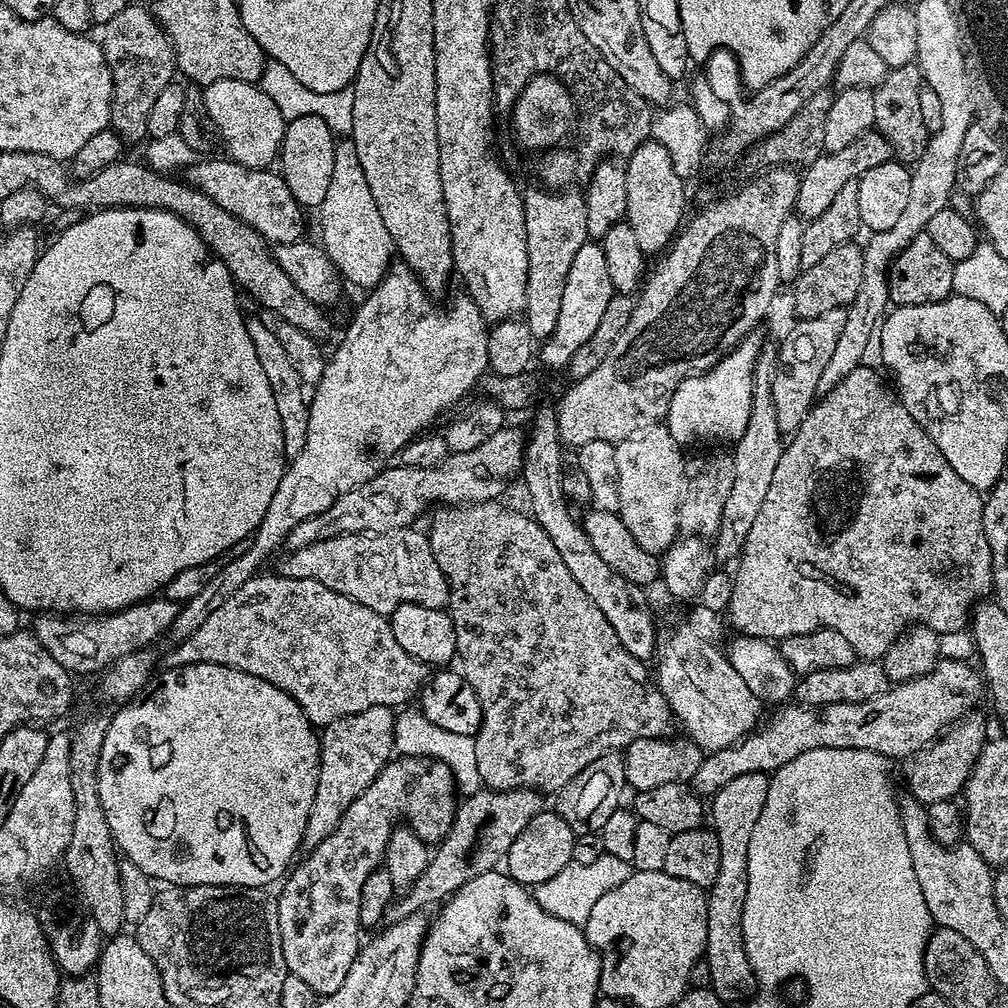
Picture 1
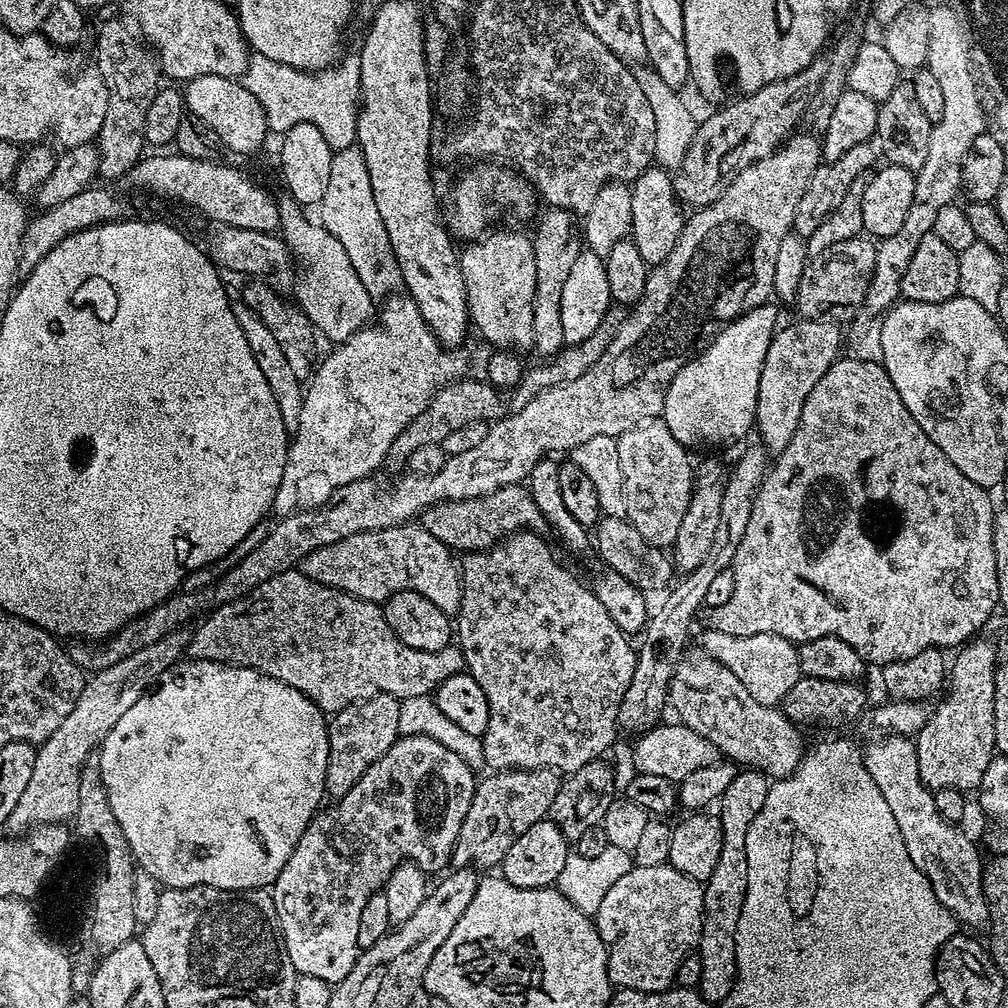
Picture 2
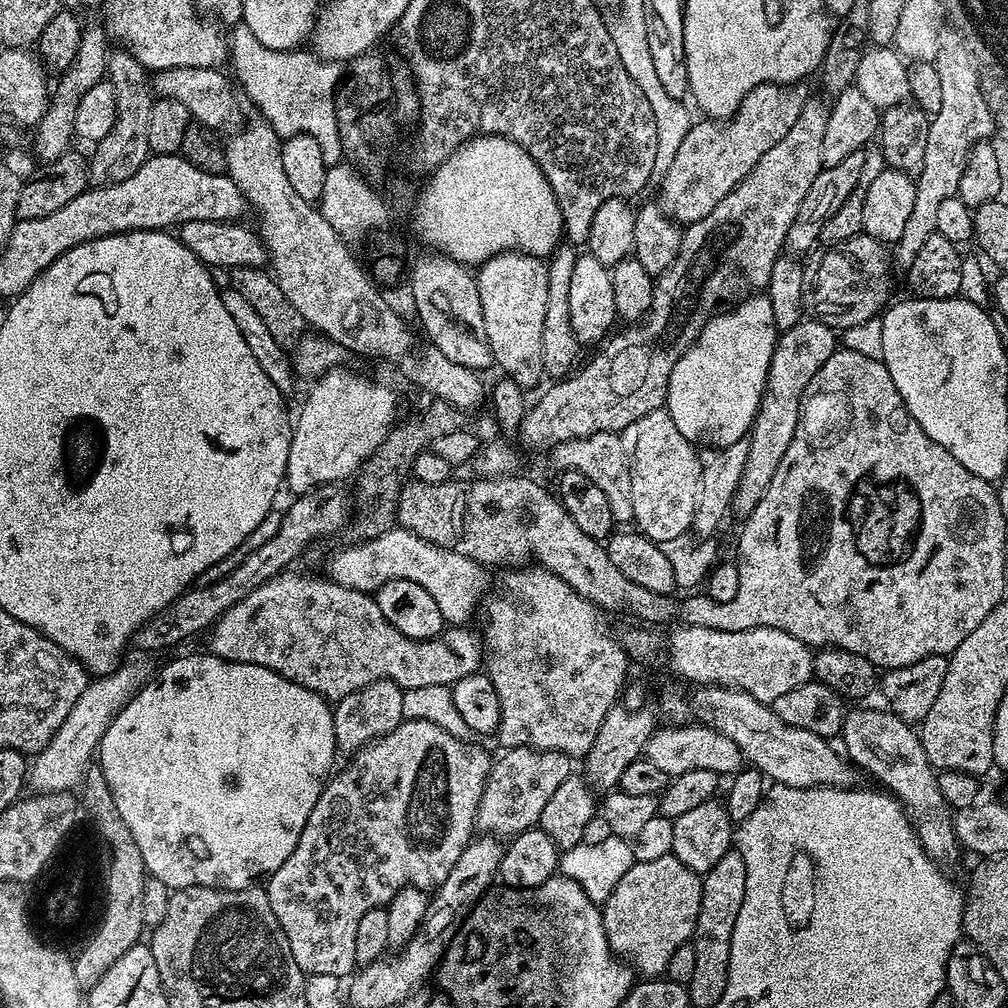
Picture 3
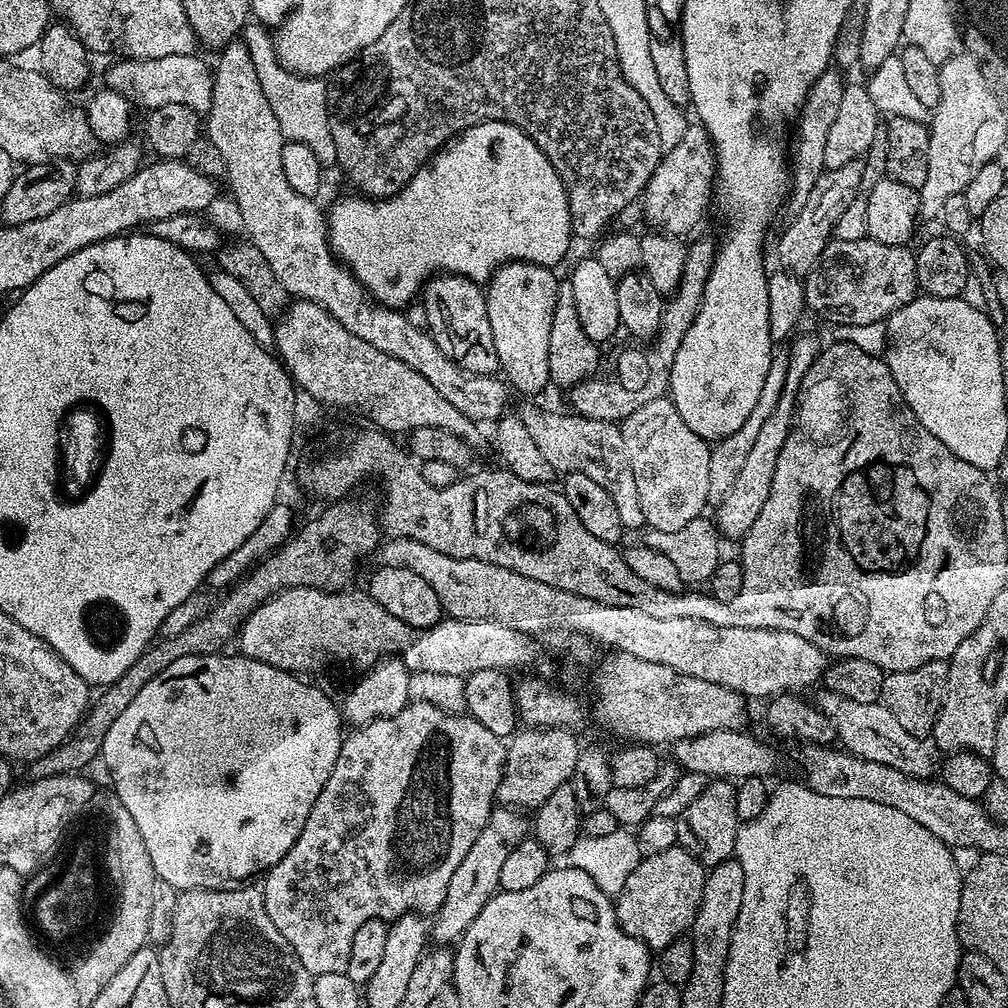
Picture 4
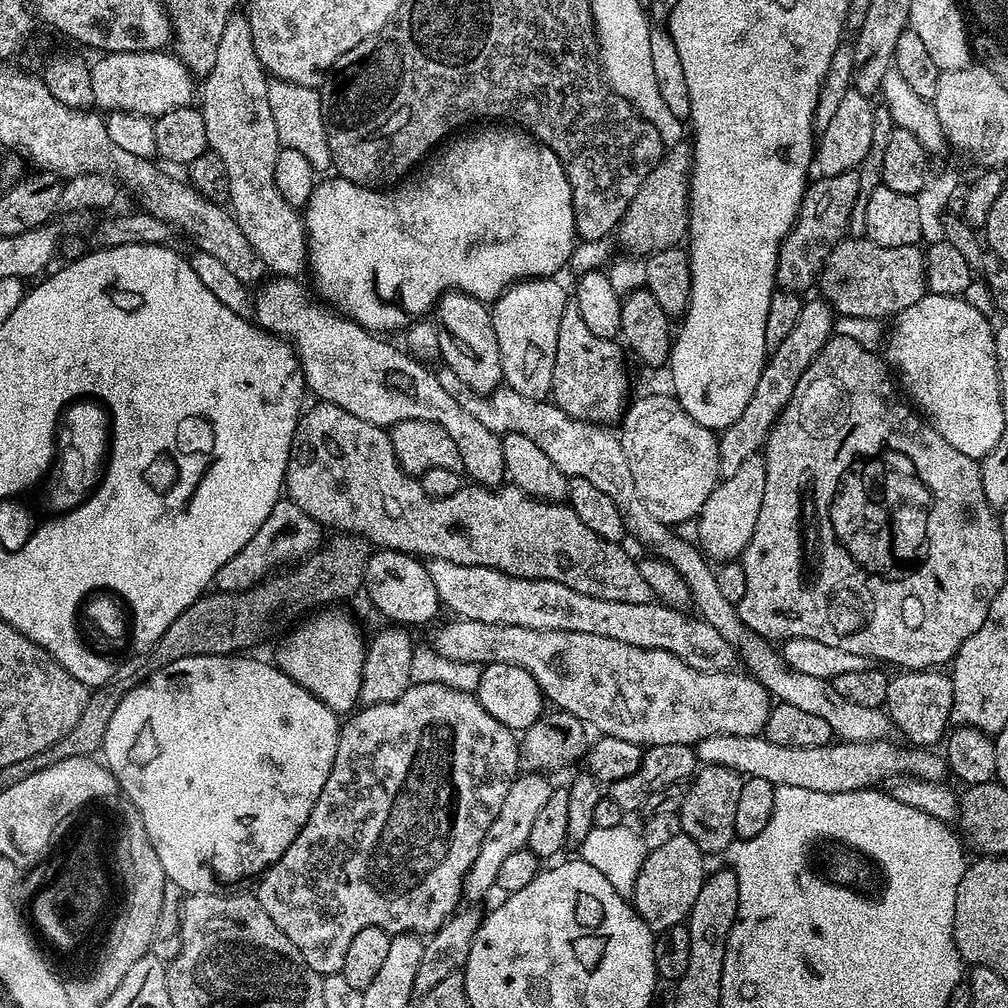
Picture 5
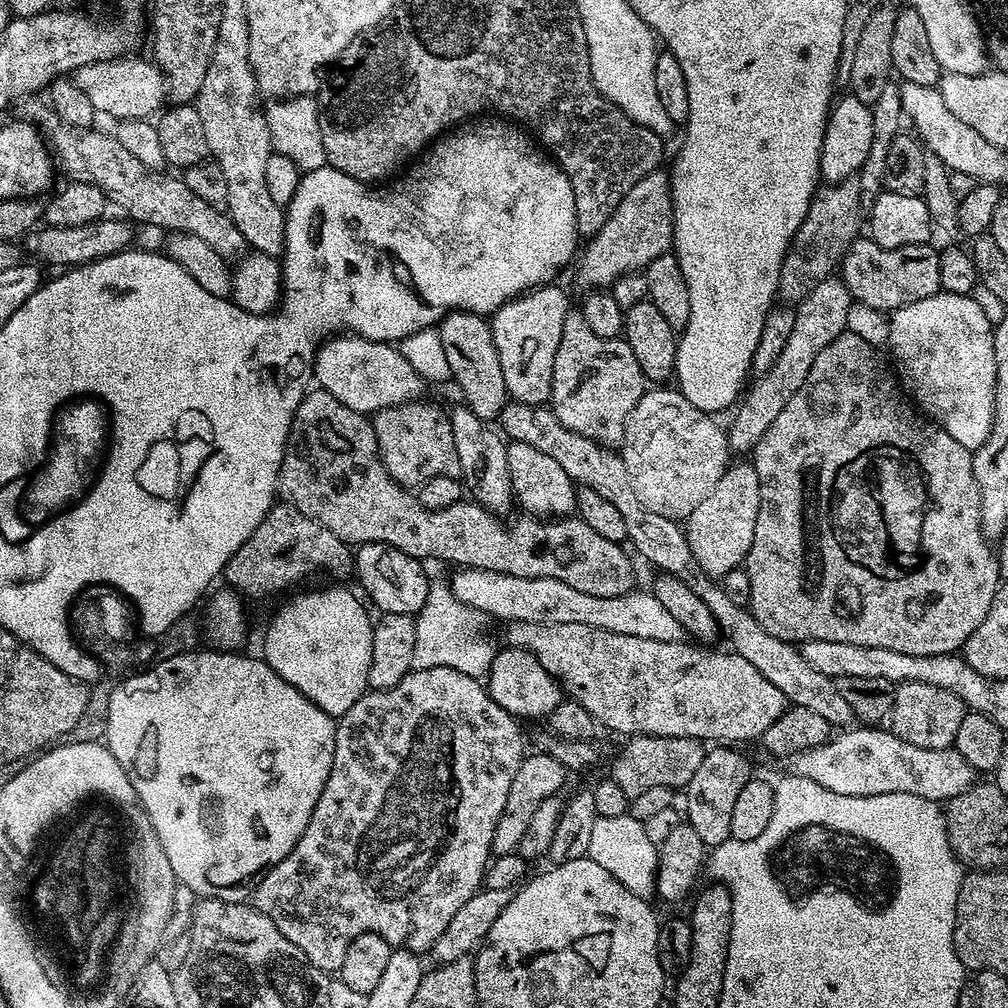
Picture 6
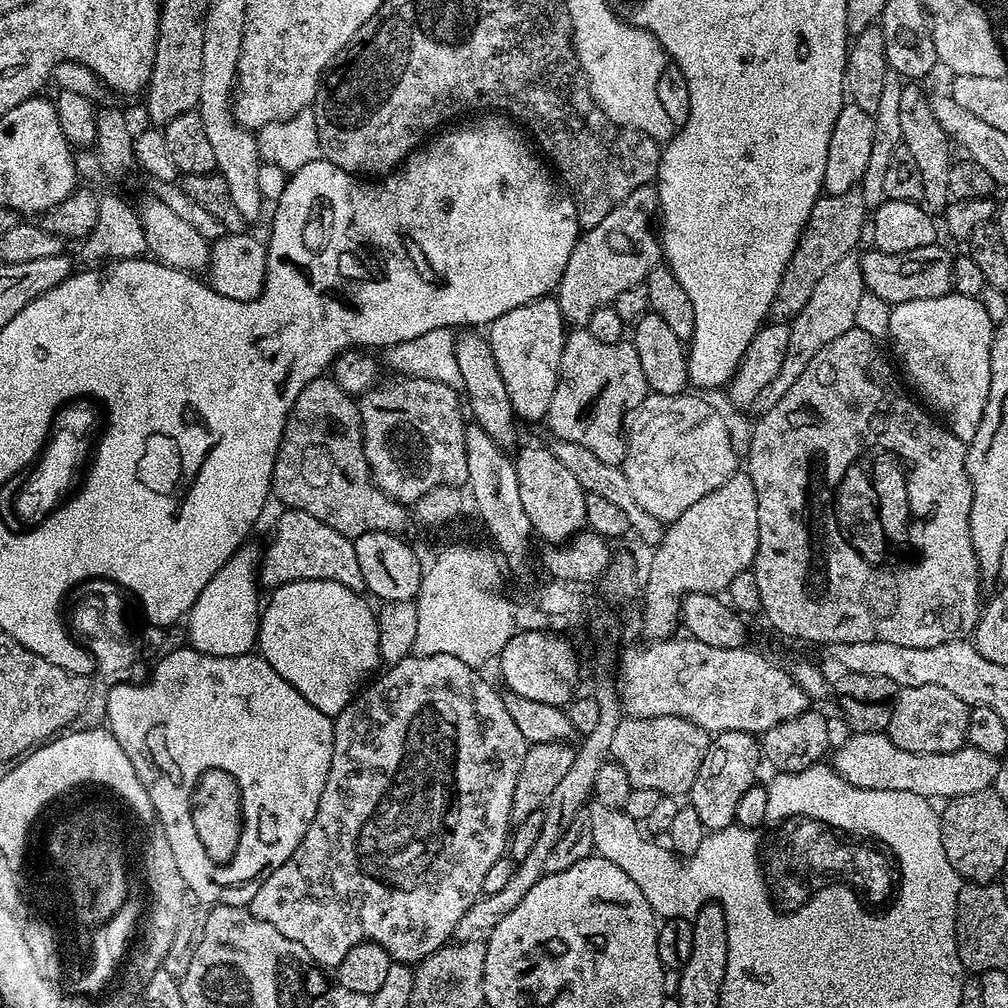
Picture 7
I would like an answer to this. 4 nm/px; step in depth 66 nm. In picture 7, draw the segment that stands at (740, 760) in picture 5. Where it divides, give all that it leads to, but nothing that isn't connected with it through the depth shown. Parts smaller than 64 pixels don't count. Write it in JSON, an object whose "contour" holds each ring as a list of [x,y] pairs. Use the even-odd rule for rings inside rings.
{"contour":[[[860,732],[853,733],[847,742],[835,749],[832,766],[844,780],[856,788],[904,790],[906,793],[918,794],[931,800],[949,800],[962,794],[987,791],[996,781],[999,759],[980,751],[972,745],[965,745],[957,751],[950,752],[912,752],[894,746],[887,733]]]}

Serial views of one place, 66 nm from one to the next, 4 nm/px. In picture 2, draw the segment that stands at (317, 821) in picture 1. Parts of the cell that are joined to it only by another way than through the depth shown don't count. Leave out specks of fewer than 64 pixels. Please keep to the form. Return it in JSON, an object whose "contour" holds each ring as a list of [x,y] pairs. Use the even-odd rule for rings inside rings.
{"contour":[[[378,694],[357,704],[346,706],[328,720],[328,765],[326,766],[327,795],[339,798],[362,778],[362,774],[382,756],[394,742],[400,739],[398,730],[398,710],[400,701],[390,694]]]}

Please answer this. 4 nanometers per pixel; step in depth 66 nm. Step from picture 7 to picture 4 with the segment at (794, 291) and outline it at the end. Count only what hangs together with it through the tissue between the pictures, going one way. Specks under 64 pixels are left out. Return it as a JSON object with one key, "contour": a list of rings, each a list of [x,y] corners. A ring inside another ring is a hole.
{"contour":[[[863,159],[846,162],[846,166],[829,168],[814,182],[814,190],[806,194],[806,202],[801,208],[795,209],[792,221],[784,228],[780,236],[780,245],[776,248],[776,256],[780,259],[779,267],[793,276],[805,277],[820,260],[822,250],[826,250],[829,240],[833,239],[832,231],[838,217],[844,213],[846,206],[858,194],[863,174]]]}

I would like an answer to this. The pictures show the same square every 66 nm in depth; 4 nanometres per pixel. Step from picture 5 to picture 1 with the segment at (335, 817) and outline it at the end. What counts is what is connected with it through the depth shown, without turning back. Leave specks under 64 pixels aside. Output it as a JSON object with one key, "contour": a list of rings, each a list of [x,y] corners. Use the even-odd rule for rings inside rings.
{"contour":[[[401,755],[389,760],[374,782],[370,782],[370,786],[366,786],[366,790],[362,790],[354,802],[350,802],[346,814],[342,814],[332,833],[313,846],[307,853],[308,857],[304,861],[301,859],[279,885],[280,897],[275,897],[274,907],[278,918],[278,934],[282,938],[282,958],[286,958],[289,973],[302,978],[302,982],[306,982],[306,986],[310,986],[317,997],[334,994],[334,990],[342,986],[362,947],[362,929],[358,918],[362,886],[366,886],[366,878],[370,878],[370,874],[383,865],[390,834],[399,825],[396,823],[405,820],[408,823],[405,825],[416,832],[426,845],[436,846],[450,830],[457,807],[458,789],[450,766],[425,756]]]}

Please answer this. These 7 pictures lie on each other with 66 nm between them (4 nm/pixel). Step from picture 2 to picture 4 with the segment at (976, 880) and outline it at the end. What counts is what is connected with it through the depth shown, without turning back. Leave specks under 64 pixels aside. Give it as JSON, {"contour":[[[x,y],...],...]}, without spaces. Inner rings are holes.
{"contour":[[[820,690],[814,696],[814,703],[822,710],[822,714],[826,714],[826,718],[830,718],[830,722],[834,722],[836,740],[842,745],[843,751],[870,762],[882,762],[882,766],[902,770],[902,774],[907,776],[928,778],[933,775],[932,756],[924,745],[927,743],[903,728],[883,702],[854,702],[850,698],[842,698],[842,694]]]}

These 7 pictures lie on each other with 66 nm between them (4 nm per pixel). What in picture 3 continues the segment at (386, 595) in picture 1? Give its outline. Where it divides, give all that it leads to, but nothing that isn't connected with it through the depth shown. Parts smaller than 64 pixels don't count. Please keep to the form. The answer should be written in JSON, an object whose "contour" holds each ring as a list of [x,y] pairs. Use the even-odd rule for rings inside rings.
{"contour":[[[394,526],[378,538],[349,543],[349,548],[336,552],[328,564],[327,575],[336,584],[350,590],[375,594],[390,580],[418,582],[433,596],[438,610],[442,610],[445,625],[464,626],[472,615],[477,615],[478,605],[485,599],[489,569],[470,557],[454,554],[442,546],[434,546],[426,538],[418,538],[409,528]]]}

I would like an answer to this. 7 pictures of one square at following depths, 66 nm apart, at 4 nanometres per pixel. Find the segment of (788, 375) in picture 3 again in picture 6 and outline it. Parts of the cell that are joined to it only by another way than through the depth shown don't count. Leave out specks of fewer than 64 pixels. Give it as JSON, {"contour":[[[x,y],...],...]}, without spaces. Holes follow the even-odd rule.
{"contour":[[[751,462],[729,463],[728,469],[718,478],[714,490],[694,506],[683,525],[684,537],[688,539],[696,564],[706,575],[723,578],[730,570],[741,567],[747,561],[754,542],[754,526],[760,505],[758,470]]]}

